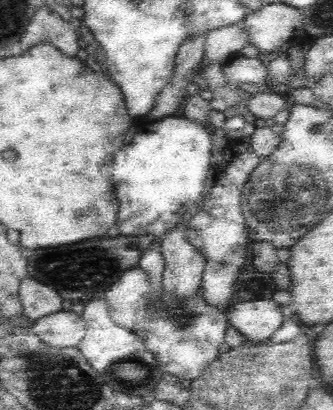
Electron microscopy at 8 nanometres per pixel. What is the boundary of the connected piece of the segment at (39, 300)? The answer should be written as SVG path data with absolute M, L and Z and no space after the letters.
M28 275L19 285L19 299L23 314L34 322L62 309L62 297L58 291Z

